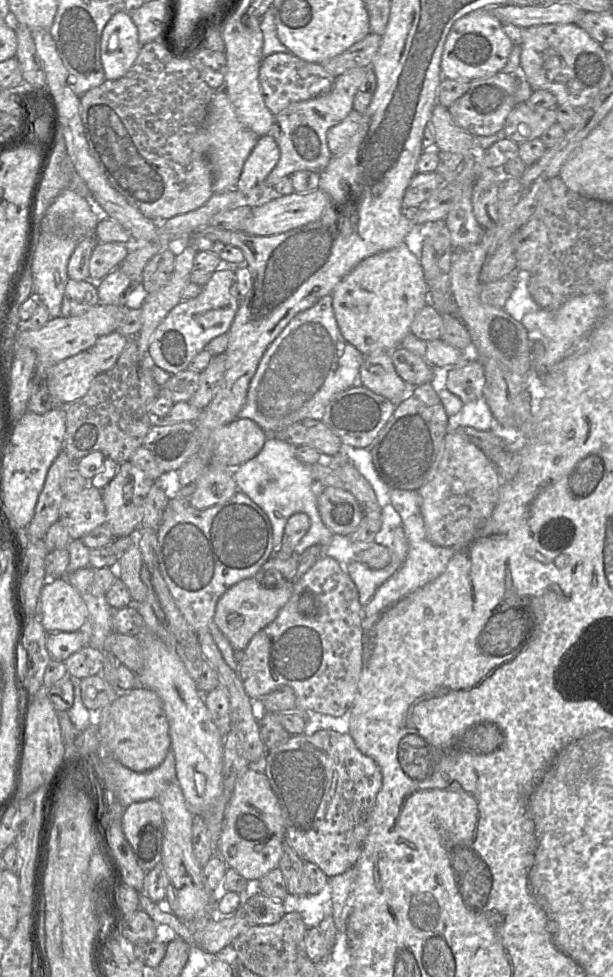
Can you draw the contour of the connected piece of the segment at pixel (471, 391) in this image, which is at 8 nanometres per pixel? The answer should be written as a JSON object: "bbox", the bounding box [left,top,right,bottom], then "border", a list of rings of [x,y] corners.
{"bbox":[445,356,484,403],"border":[[[470,356],[462,364],[446,370],[445,388],[460,398],[463,403],[482,397],[484,385],[484,366],[474,356]]]}

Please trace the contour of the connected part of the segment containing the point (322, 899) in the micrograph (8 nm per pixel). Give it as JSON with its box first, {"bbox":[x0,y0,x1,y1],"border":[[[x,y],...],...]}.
{"bbox":[282,886,332,928],"border":[[[325,886],[318,894],[296,896],[288,893],[282,900],[285,912],[298,912],[307,928],[319,928],[323,918],[332,914],[331,893]]]}

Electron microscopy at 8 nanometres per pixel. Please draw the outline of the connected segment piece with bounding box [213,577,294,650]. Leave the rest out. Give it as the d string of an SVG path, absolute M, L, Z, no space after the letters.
M255 577L247 578L229 587L216 604L214 622L234 650L244 650L251 638L270 624L287 603L293 592L293 581L276 588L264 588Z

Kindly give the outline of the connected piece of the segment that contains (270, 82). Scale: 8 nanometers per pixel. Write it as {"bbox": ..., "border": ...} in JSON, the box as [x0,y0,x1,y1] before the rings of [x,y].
{"bbox":[259,53,335,115],"border":[[[273,53],[263,58],[259,69],[259,83],[263,100],[273,115],[294,102],[317,98],[329,93],[335,77],[323,65],[307,62],[292,53]]]}

